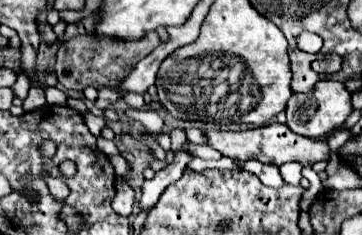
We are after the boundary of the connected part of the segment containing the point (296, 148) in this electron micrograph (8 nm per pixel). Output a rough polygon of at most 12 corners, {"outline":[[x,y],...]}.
{"outline":[[282,123],[252,131],[206,131],[224,157],[270,165],[330,159],[326,139]]}

